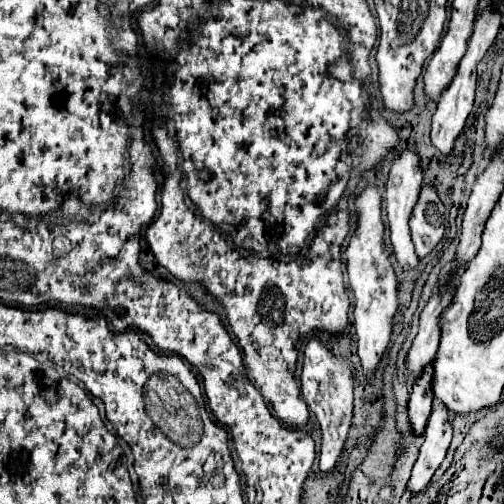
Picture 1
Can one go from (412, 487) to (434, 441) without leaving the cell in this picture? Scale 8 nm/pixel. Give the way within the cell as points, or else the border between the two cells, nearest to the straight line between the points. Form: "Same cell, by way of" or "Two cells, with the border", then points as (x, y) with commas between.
Same cell, by way of (422, 464)

